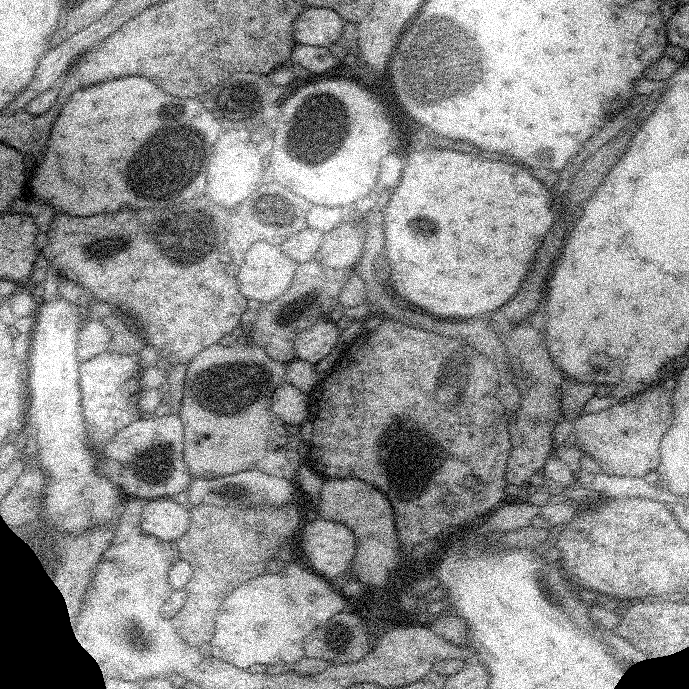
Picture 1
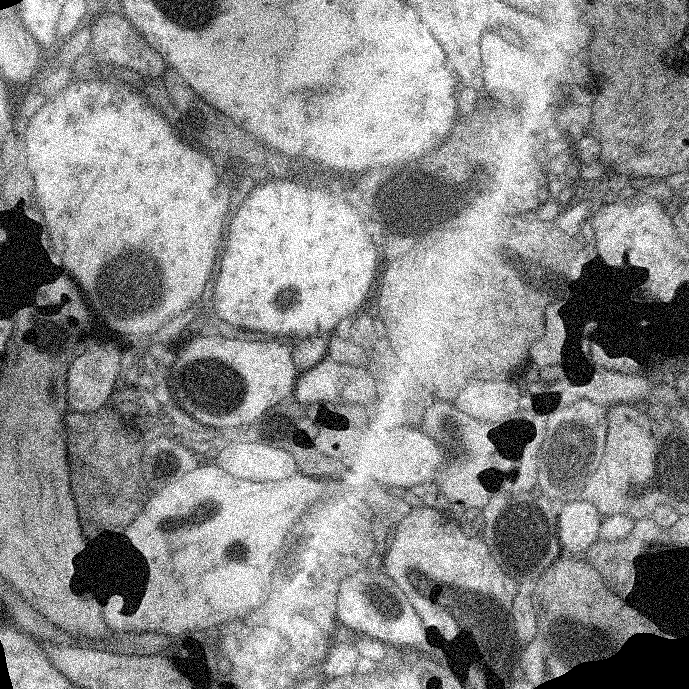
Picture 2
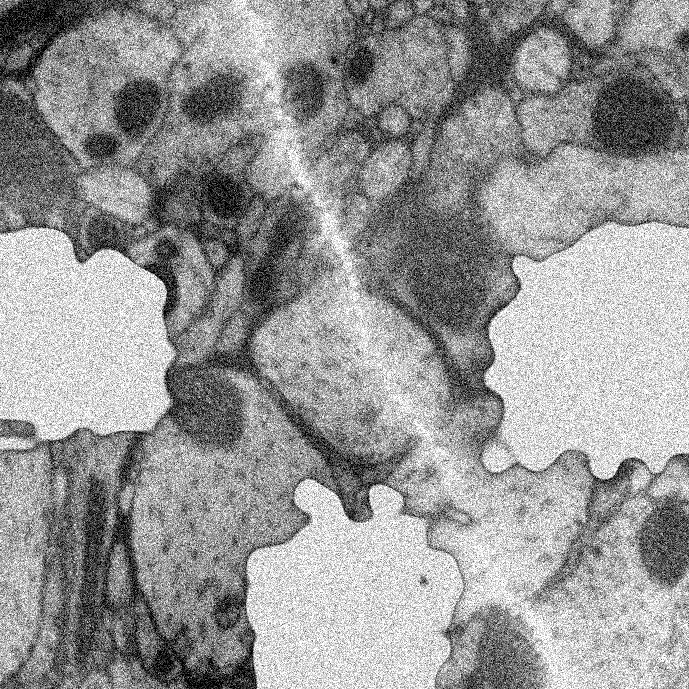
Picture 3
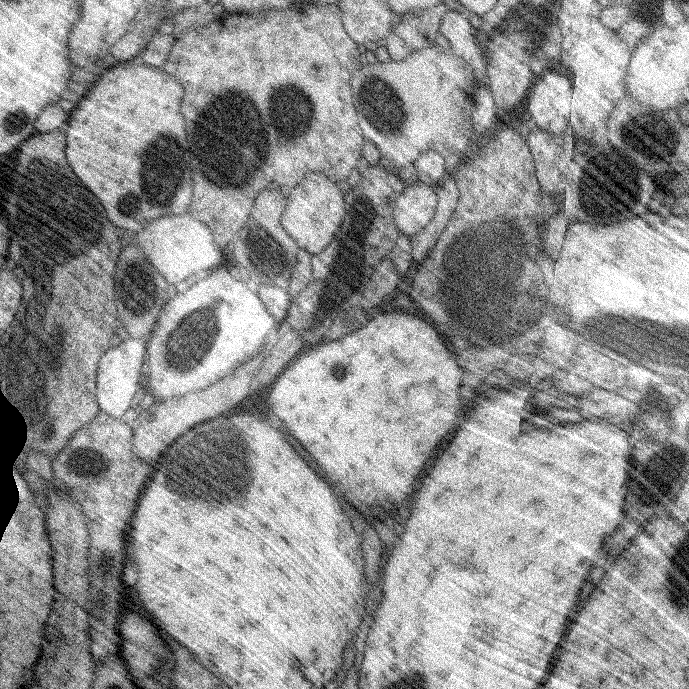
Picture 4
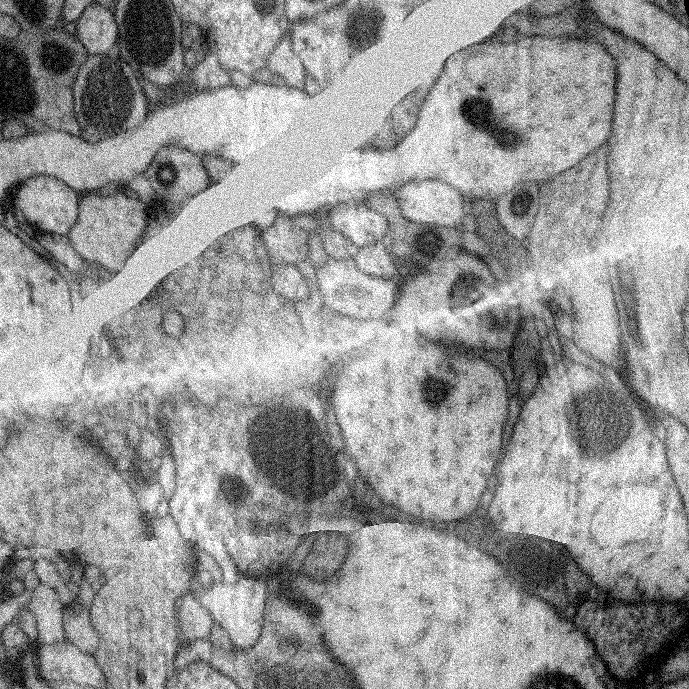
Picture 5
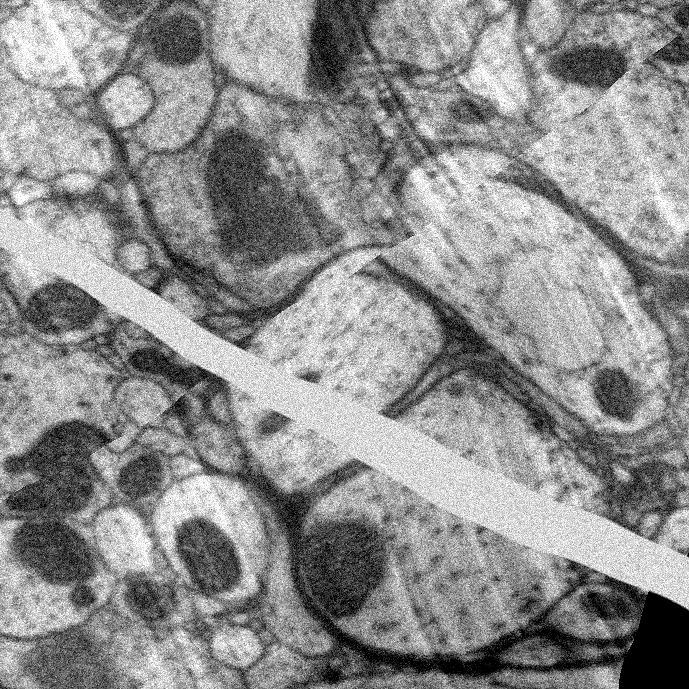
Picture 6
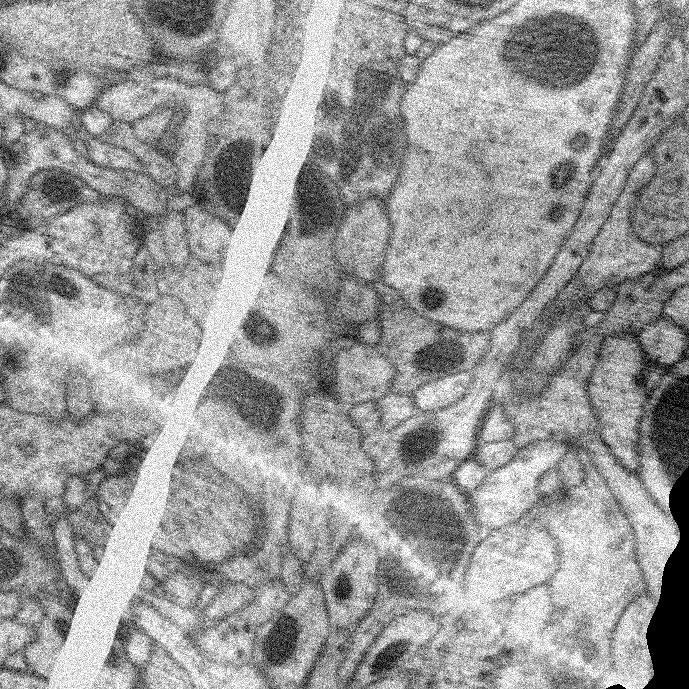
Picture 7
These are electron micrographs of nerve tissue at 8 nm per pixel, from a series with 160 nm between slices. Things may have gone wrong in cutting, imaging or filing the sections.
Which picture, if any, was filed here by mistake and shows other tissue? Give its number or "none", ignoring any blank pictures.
7

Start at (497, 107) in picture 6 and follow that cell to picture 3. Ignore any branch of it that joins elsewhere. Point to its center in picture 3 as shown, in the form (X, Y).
(677, 482)

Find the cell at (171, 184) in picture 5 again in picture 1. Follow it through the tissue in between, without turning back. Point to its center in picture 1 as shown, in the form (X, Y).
(292, 406)

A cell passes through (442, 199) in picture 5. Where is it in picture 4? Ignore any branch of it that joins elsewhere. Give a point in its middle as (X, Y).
(176, 247)

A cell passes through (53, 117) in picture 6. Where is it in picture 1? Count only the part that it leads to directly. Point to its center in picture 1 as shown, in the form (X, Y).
(225, 547)

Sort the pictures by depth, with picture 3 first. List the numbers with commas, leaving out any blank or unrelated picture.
3, 4, 6, 1, 2, 5

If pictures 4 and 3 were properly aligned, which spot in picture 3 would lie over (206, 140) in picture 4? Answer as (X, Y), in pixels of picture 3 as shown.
(198, 96)

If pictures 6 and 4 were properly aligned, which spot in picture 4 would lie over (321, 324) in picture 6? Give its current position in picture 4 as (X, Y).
(402, 380)

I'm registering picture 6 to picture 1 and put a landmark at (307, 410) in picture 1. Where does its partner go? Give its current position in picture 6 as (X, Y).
(156, 239)

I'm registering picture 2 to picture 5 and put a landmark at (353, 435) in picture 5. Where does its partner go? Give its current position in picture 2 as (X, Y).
(357, 235)

